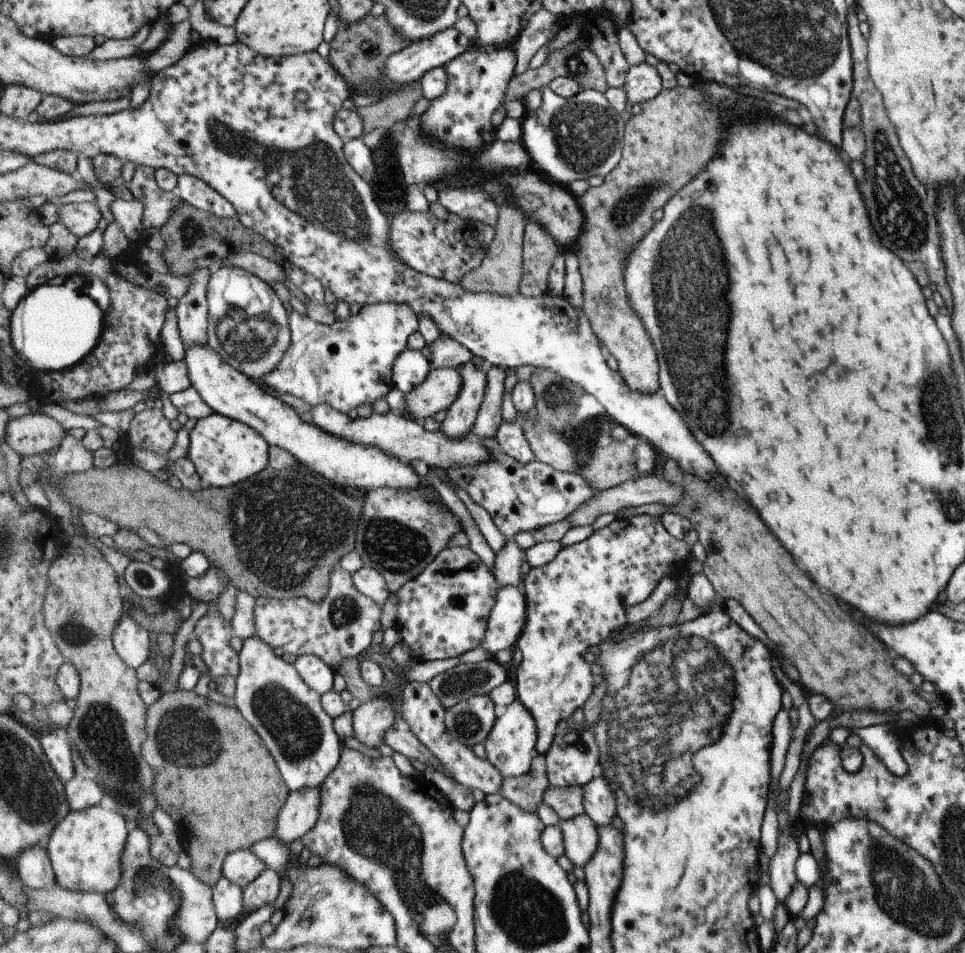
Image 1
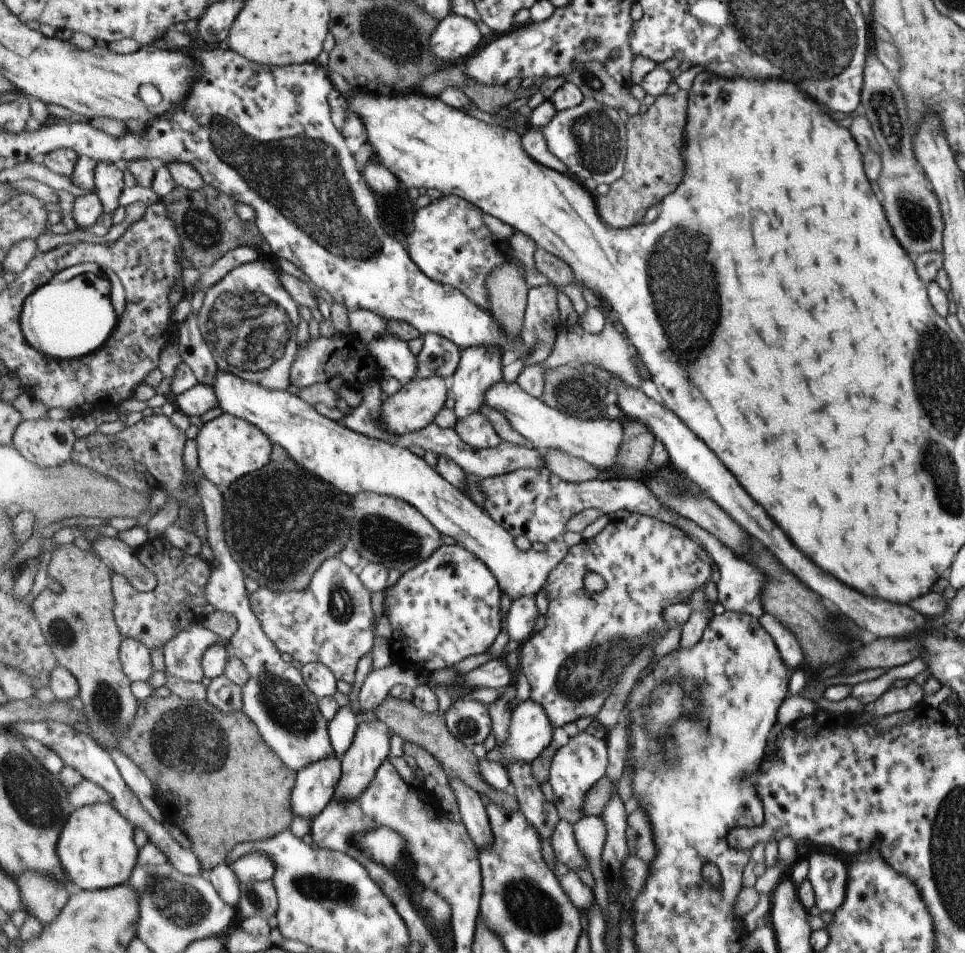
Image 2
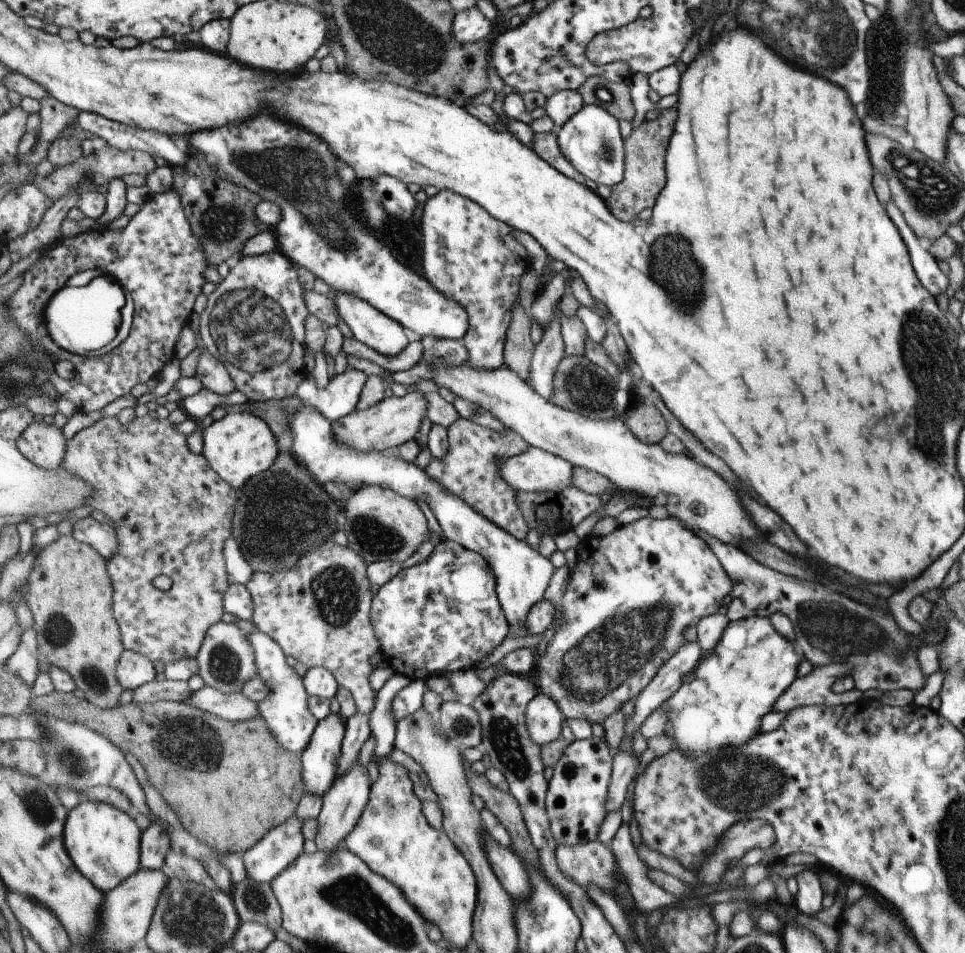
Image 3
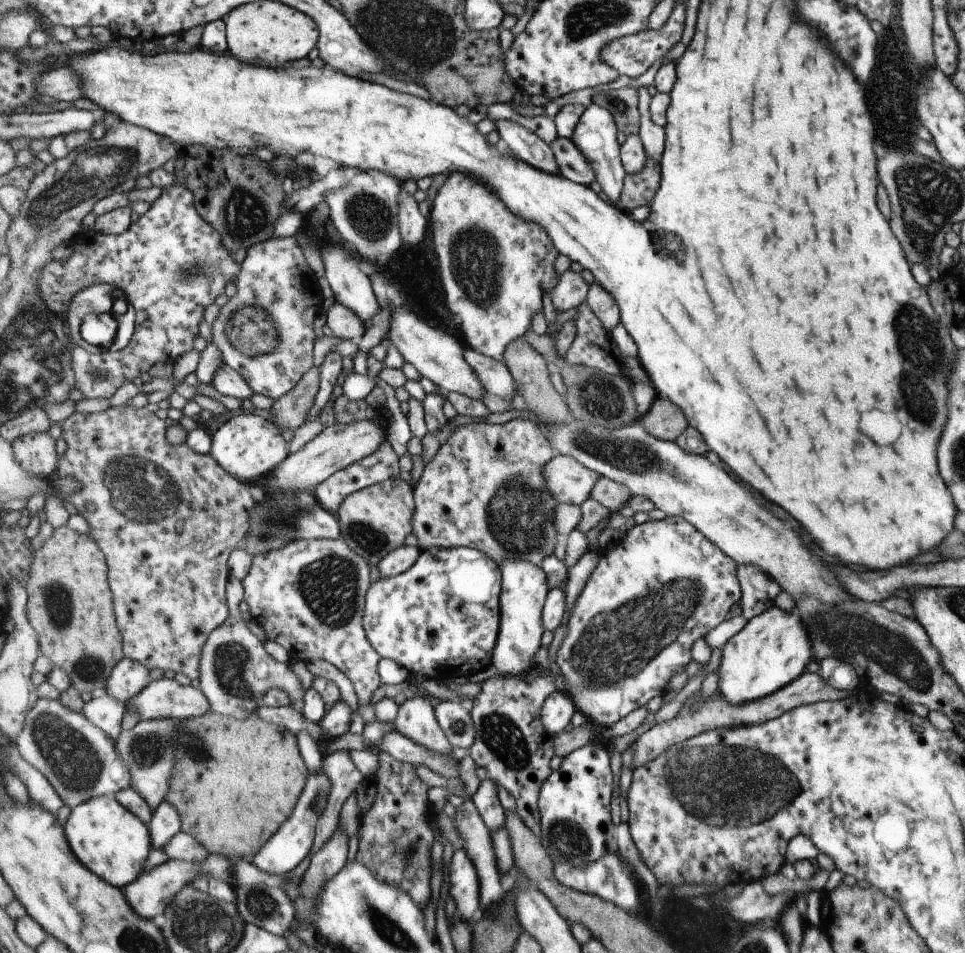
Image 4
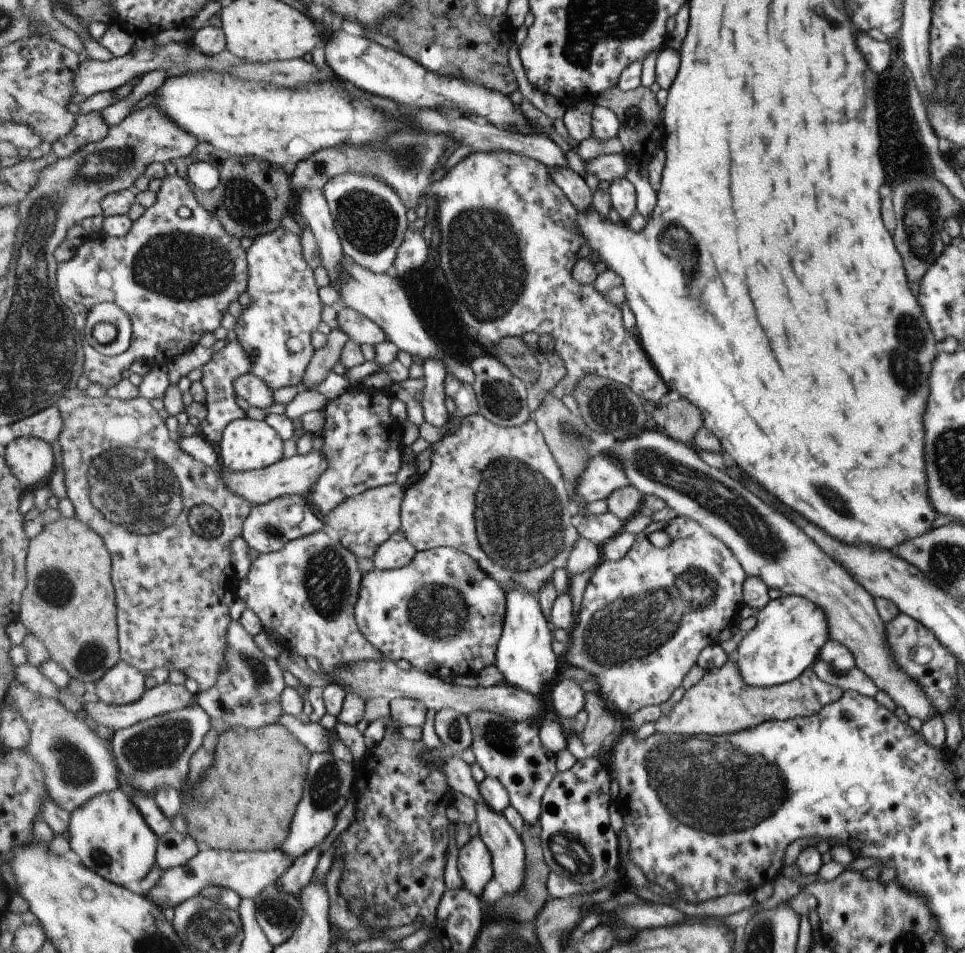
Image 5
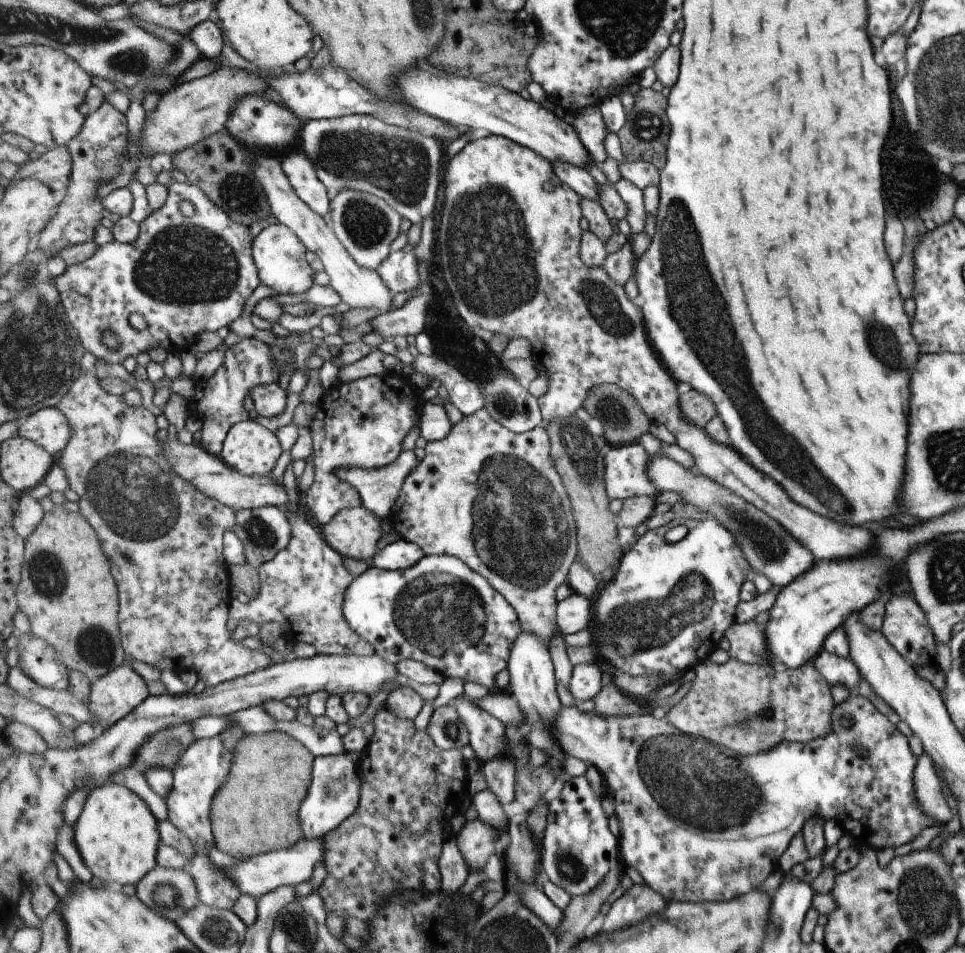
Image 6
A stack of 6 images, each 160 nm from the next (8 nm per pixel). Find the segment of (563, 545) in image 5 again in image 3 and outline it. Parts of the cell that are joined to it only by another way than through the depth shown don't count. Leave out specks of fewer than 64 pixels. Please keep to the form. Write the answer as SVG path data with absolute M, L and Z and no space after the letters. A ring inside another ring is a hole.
M463 417L448 428L448 439L450 445L447 454L442 459L433 458L426 471L455 496L466 501L472 509L477 509L499 525L499 528L505 529L519 540L527 540L530 526L520 507L520 491L502 477L500 465L501 460L522 455L531 445L511 429L491 430Z

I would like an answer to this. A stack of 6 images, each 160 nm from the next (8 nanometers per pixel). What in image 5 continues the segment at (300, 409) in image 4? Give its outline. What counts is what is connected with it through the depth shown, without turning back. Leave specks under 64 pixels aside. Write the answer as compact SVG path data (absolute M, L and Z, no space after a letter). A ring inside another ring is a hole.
M334 323L331 332L327 335L326 344L313 351L313 358L305 370L304 380L299 389L309 389L310 386L321 384L329 373L335 368L335 364L340 361L343 349L349 342L350 336L342 331L339 324Z

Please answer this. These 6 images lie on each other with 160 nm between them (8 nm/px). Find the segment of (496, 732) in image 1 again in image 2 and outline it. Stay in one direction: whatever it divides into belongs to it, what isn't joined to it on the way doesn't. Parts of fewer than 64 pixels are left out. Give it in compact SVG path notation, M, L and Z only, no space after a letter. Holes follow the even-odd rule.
M529 698L514 710L508 740L495 742L493 749L486 752L485 759L500 762L507 770L515 763L532 763L553 742L555 729L546 708L540 702Z

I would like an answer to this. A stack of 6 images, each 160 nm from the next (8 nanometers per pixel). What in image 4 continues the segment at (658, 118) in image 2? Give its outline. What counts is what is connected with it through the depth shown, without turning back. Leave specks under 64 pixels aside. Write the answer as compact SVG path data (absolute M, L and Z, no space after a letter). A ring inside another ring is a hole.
M647 158L643 170L626 176L626 186L622 192L622 199L615 204L625 212L637 206L651 206L655 195L659 192L661 168L657 161Z

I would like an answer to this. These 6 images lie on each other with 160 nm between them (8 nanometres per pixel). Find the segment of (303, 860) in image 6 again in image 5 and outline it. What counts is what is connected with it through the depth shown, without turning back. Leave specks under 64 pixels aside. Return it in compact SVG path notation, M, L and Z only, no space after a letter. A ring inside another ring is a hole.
M202 848L200 853L185 866L164 871L149 892L147 897L159 908L169 905L175 908L188 898L201 895L207 887L221 885L236 890L243 899L256 899L266 888L275 885L293 866L294 858L283 849L272 851L232 851Z

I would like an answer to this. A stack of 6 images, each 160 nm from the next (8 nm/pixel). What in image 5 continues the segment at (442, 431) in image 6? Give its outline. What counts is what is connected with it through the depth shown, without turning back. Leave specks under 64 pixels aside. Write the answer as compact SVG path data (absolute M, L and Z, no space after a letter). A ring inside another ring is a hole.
M441 357L427 359L423 362L425 388L423 389L424 417L433 426L445 426L449 422L449 412L445 406L445 379L448 366Z

